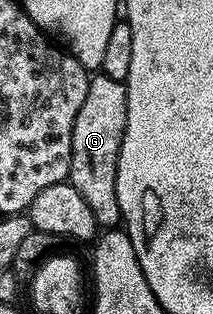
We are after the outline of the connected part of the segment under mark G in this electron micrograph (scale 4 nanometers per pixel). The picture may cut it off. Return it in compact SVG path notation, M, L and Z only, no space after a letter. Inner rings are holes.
M101 74L90 76L88 94L84 98L84 106L80 106L80 114L76 114L76 122L72 126L72 162L68 182L88 202L94 217L103 229L109 230L122 224L120 202L116 198L116 174L118 173L118 155L122 149L124 130L128 122L128 98L125 83L116 78L108 78Z

